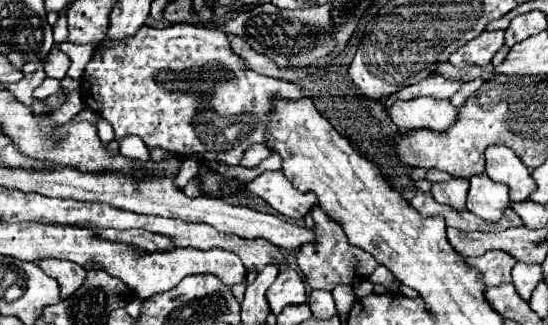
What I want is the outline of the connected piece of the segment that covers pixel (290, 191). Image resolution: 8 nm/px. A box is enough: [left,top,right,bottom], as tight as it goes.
[244,171,316,219]

